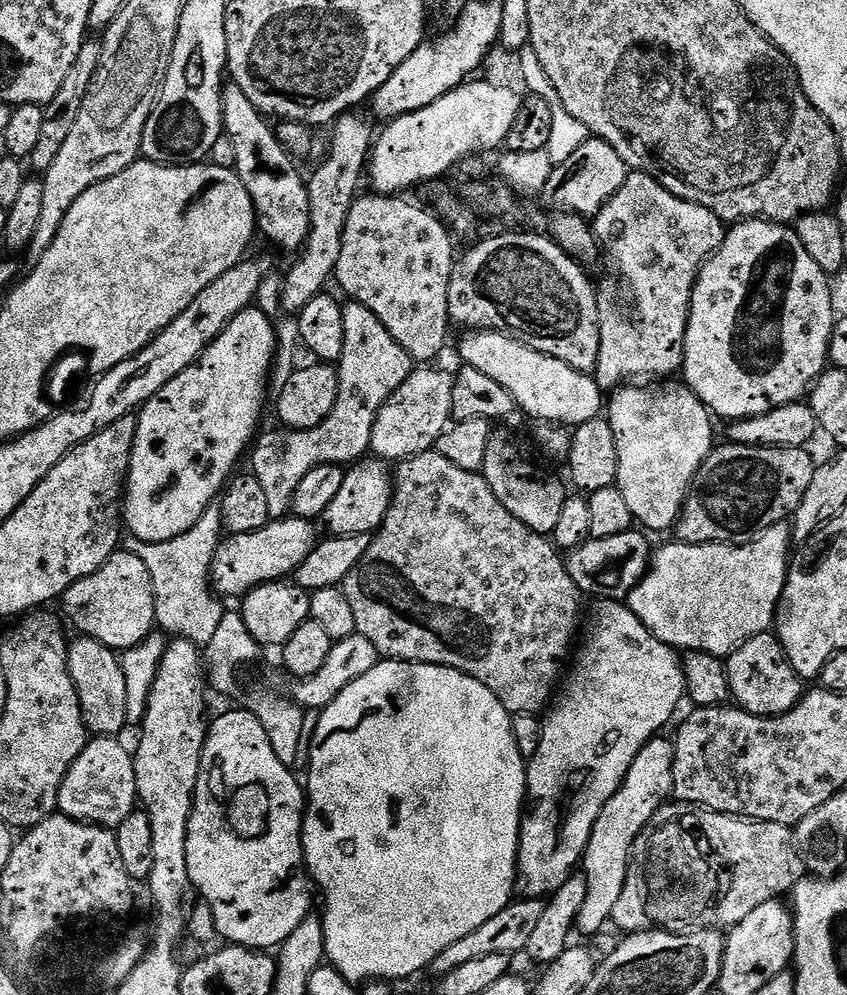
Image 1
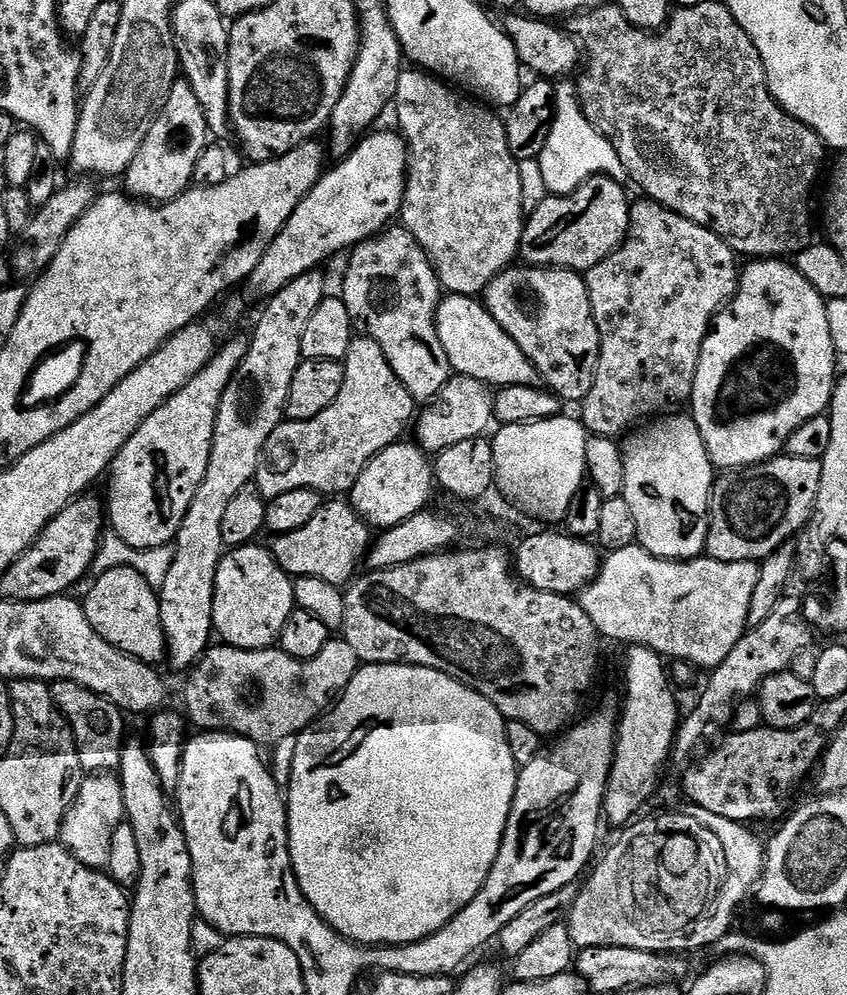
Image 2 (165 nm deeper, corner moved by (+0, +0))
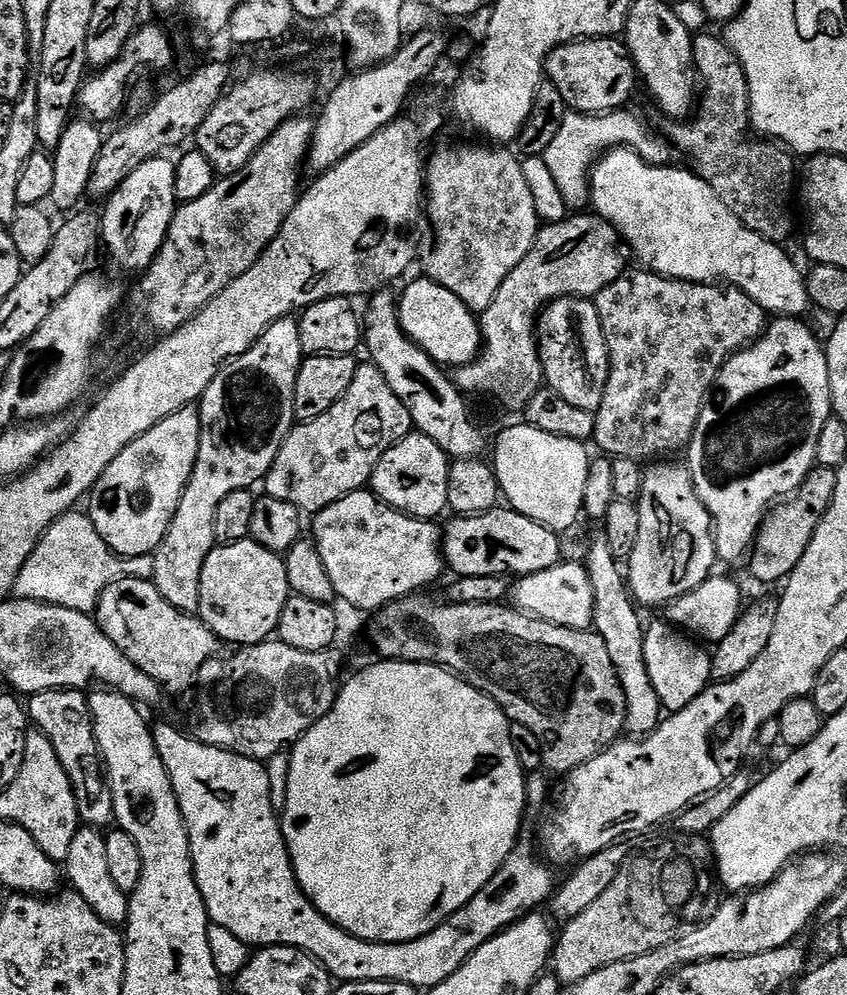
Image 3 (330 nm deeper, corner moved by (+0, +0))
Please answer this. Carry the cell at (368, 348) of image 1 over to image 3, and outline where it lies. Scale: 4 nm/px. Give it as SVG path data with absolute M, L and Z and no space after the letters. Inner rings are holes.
M371 362L361 363L354 374L354 382L350 382L350 390L346 390L346 394L342 394L342 398L338 398L338 402L334 402L334 406L330 406L330 410L326 410L326 414L307 422L297 423L293 427L292 433L284 439L282 446L278 450L278 458L274 458L274 466L270 466L267 476L262 481L263 491L274 498L282 498L282 502L290 502L294 506L298 506L301 513L308 514L309 512L309 514L315 514L321 512L326 506L346 498L346 494L361 491L371 481L378 458L382 458L382 454L386 449L397 444L403 436L407 436L409 432L413 431L413 428L414 425L406 406L402 406L398 394L394 394L394 390L390 390L390 382L386 382L382 370L378 370L376 365Z

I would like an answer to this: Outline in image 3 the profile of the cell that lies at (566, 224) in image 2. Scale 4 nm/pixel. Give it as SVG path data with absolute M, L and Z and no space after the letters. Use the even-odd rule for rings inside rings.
M572 214L562 221L554 221L545 223L541 227L540 232L536 235L536 241L532 249L526 254L526 258L522 258L522 262L518 262L518 266L514 266L514 270L510 270L510 274L502 282L502 286L498 290L498 294L494 294L494 302L490 302L490 306L484 312L479 313L480 334L482 337L482 351L479 357L472 360L468 364L459 365L454 372L454 383L461 392L472 396L489 396L492 400L497 400L504 408L516 408L522 410L530 402L530 398L534 398L534 394L538 394L540 388L545 387L544 366L540 361L540 345L538 343L538 317L545 307L554 300L560 300L564 296L578 296L581 298L595 298L602 290L606 290L606 286L610 286L610 282L614 282L620 276L623 276L626 271L624 265L624 252L622 247L622 239L620 233L617 232L615 226L608 224L600 215L589 214Z

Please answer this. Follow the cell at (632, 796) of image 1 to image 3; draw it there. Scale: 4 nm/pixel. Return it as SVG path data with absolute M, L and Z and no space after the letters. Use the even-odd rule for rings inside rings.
M598 538L588 548L588 560L586 559L586 567L588 569L588 577L592 583L592 619L594 621L594 630L602 638L602 642L606 642L606 650L610 650L610 658L616 667L622 688L626 694L626 722L625 729L633 737L639 738L653 732L660 724L662 719L662 707L659 696L654 686L651 685L650 673L647 670L646 658L644 657L643 644L644 633L646 629L645 621L640 621L637 605L634 603L633 597L630 595L630 589L626 583L625 573L622 571L621 561L616 559L616 555L610 550L608 542L604 538Z

